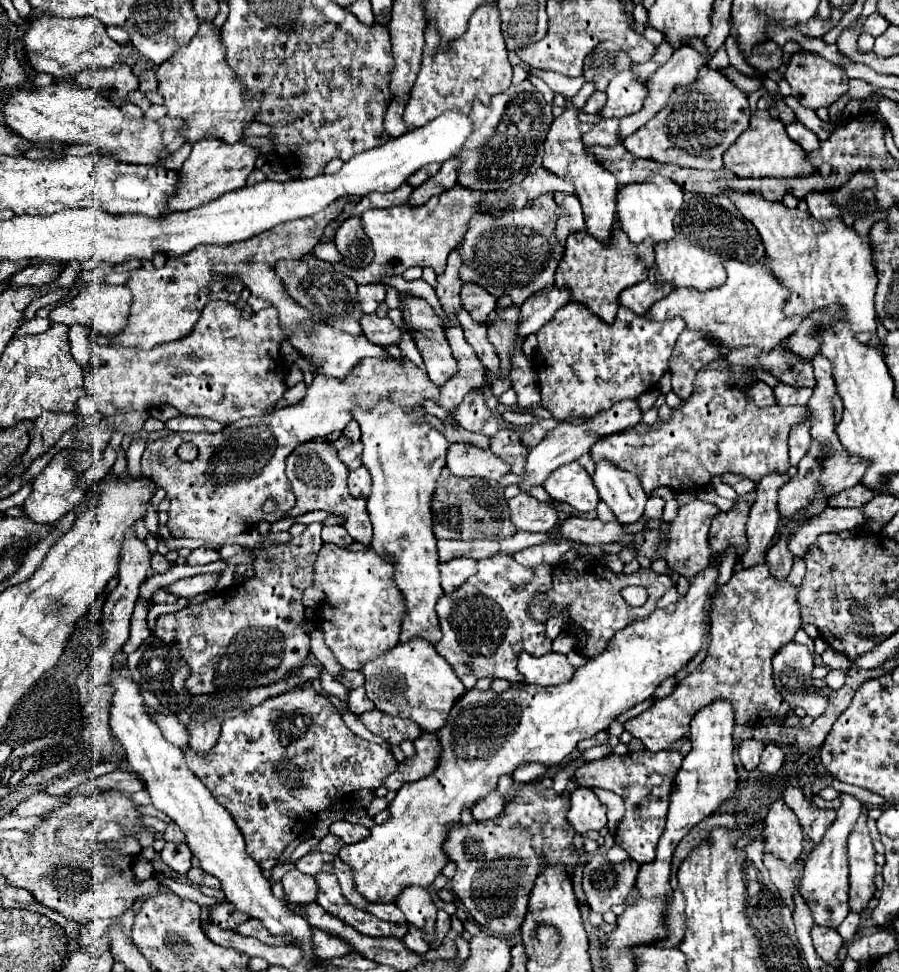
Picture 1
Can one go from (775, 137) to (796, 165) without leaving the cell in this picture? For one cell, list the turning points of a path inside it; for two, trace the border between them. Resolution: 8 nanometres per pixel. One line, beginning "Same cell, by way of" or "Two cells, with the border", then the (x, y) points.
Same cell, by way of (792, 160)

